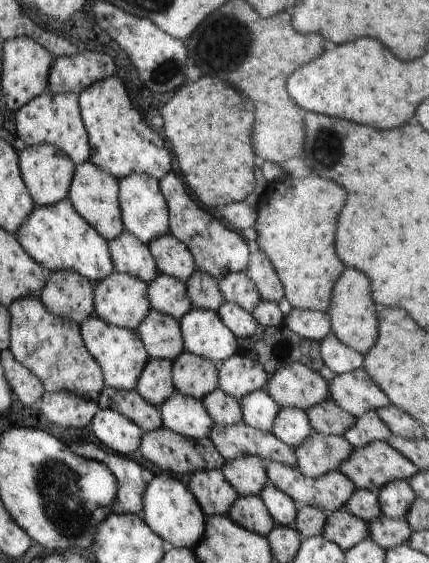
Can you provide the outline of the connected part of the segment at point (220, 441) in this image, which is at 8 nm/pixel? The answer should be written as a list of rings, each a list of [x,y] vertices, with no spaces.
[[[243,420],[226,427],[214,424],[208,439],[226,461],[239,455],[257,455],[267,462],[277,461],[297,468],[293,448],[281,442],[271,431],[255,430]]]

